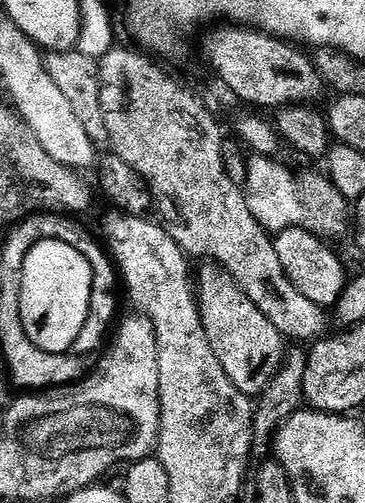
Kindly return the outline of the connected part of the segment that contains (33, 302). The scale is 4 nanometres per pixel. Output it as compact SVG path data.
M41 241L30 249L21 263L21 309L23 327L31 343L43 352L68 353L79 342L79 331L89 318L89 304L93 301L91 267L75 247L62 241Z

